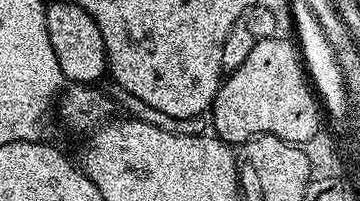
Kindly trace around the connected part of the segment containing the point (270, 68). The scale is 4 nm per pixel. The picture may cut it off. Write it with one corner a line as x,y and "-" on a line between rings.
265,36
254,44
250,56
242,60
238,69
231,71
221,81
220,91
212,101
210,115
215,137
229,144
243,144
257,134
273,134
287,142
305,144
322,130
322,106
310,85
310,79
301,59
301,52
295,41
287,42
281,36

